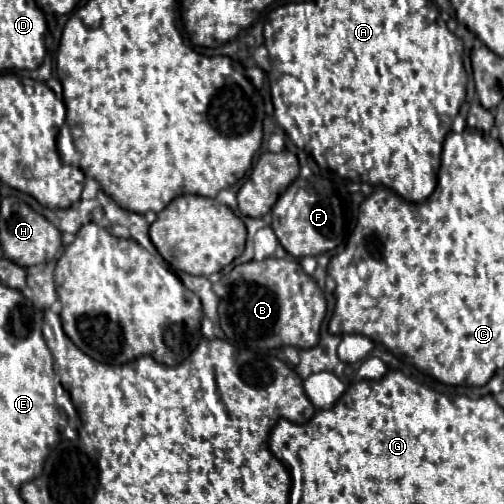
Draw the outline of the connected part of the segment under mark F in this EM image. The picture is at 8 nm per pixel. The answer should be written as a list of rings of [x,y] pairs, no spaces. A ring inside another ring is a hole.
[[[297,178],[273,206],[273,232],[281,246],[293,256],[319,256],[345,242],[345,224],[337,190],[327,178]]]

